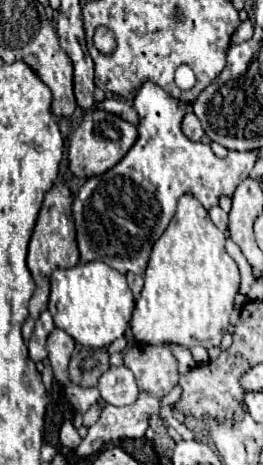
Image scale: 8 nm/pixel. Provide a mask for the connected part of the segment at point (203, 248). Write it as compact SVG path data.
M184 194L178 200L178 210L166 232L156 240L150 262L146 268L146 282L140 298L136 300L136 310L132 314L132 334L140 344L180 344L184 348L192 348L194 344L202 344L204 348L220 346L222 334L230 326L230 314L234 310L232 302L240 288L240 272L236 262L224 250L224 234L212 224L204 206L190 194Z

